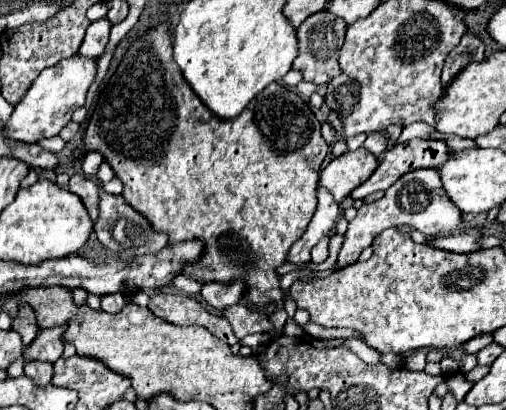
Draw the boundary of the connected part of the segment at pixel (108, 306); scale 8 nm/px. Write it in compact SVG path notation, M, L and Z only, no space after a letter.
M108 294L108 296L102 296L102 310L108 312L108 314L116 314L120 312L120 308L124 308L126 300L122 294Z

